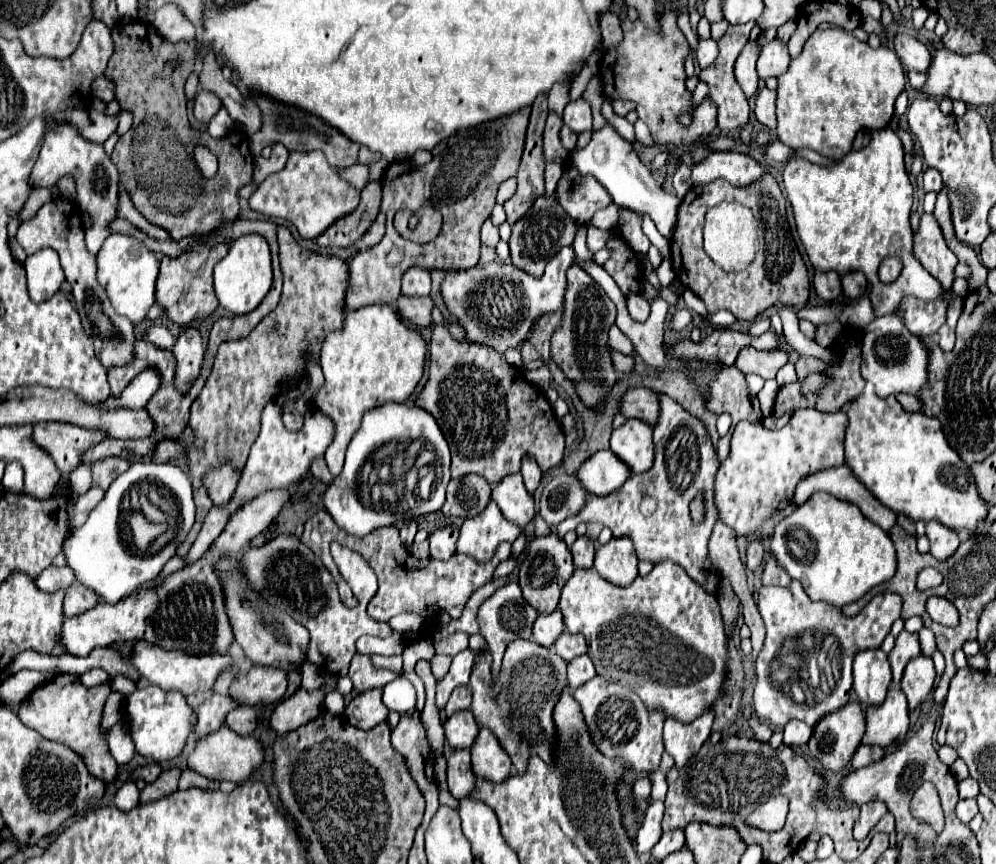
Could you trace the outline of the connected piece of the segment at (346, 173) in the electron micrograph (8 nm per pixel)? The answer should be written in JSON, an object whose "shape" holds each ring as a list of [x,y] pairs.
{"shape":[[[354,164],[350,168],[340,170],[340,176],[346,178],[348,182],[352,182],[358,190],[362,190],[370,182],[370,178],[368,178],[370,176],[370,170],[368,170],[368,166],[362,166],[362,164]]]}

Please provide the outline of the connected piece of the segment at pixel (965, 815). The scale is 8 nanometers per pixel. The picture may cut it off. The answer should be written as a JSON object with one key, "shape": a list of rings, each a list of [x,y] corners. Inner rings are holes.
{"shape":[[[960,800],[958,806],[956,806],[956,814],[958,814],[958,818],[960,818],[964,824],[968,824],[968,822],[978,814],[978,804],[976,804],[976,800]]]}

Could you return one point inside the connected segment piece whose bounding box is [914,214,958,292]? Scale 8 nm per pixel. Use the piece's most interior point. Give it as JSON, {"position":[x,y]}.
{"position":[930,250]}

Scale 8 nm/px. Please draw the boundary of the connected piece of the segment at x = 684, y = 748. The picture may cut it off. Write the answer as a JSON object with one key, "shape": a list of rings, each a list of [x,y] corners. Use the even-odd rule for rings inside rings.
{"shape":[[[714,706],[708,708],[700,718],[690,724],[676,722],[674,718],[666,718],[664,722],[664,748],[676,760],[678,768],[684,768],[686,762],[700,750],[700,746],[708,740],[714,722]]]}

